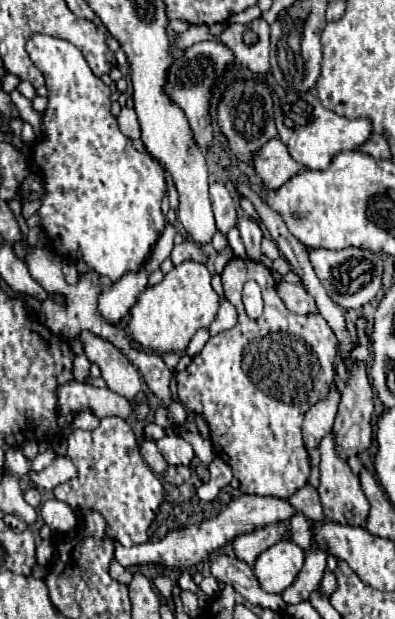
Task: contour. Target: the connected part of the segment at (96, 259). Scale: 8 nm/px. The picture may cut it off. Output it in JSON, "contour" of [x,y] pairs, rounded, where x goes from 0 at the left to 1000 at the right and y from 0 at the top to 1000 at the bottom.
{"contour":[[[91,53],[66,66],[66,82],[106,115],[122,144],[122,176],[111,179],[116,221],[96,221],[96,244],[86,247],[122,309],[96,338],[106,370],[142,409],[167,418],[203,415],[228,435],[294,457],[309,444],[349,438],[380,418],[380,405],[420,367],[410,344],[410,321],[425,302],[415,273],[380,250],[349,247],[334,228],[304,215],[294,192],[278,186],[278,141],[228,115],[218,95],[182,69]]]}

